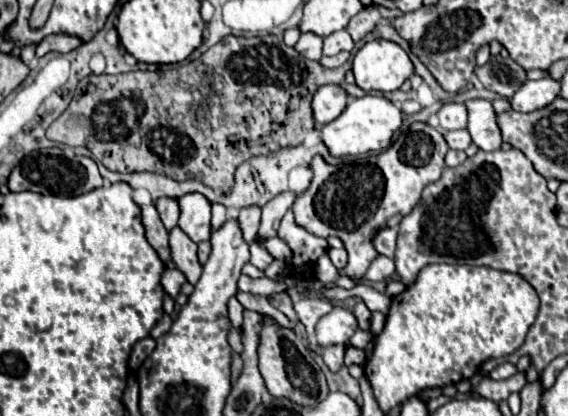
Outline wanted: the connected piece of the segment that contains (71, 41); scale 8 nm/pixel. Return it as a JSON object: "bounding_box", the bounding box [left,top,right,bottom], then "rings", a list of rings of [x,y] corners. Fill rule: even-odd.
{"bounding_box":[36,34,82,56],"rings":[[[50,34],[46,36],[38,48],[36,48],[36,54],[38,56],[44,56],[46,52],[50,50],[56,50],[56,52],[70,52],[74,48],[78,48],[82,44],[82,38],[78,36],[68,36],[68,34]]]}

